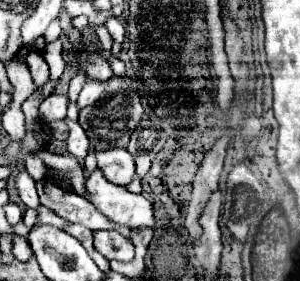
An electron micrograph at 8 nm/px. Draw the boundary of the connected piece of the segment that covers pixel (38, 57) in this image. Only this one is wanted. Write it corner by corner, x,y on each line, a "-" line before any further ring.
32,49
32,51
24,57
24,61
28,63
28,69
30,69
30,75
32,75
36,87
44,87
46,81
48,81
48,63
44,61
42,53
36,51
36,49

